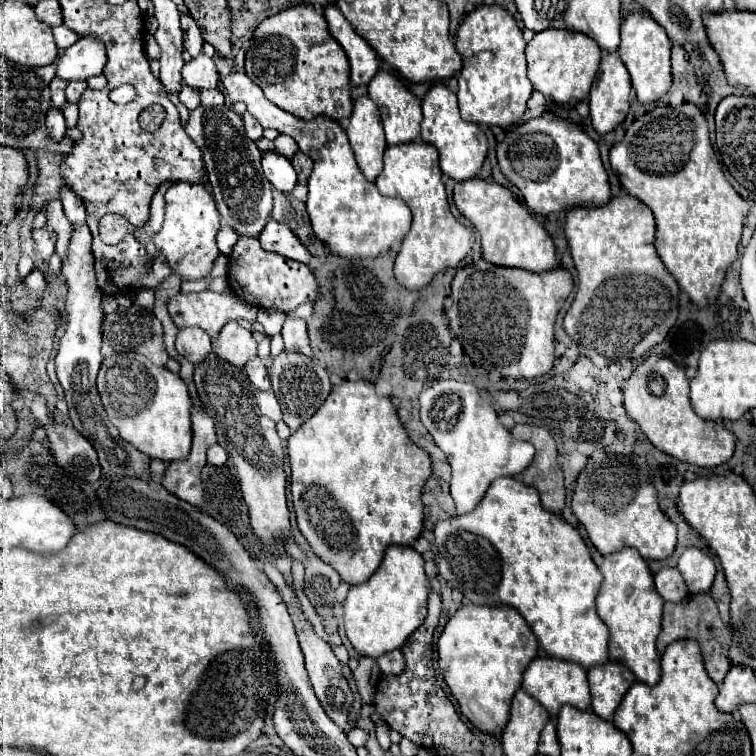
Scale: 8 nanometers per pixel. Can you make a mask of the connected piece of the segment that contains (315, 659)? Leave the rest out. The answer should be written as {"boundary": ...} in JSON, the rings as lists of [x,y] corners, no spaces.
{"boundary":[[[300,603],[298,605],[298,617],[300,617],[300,625],[302,629],[298,629],[298,641],[300,641],[300,647],[302,647],[302,653],[304,653],[304,659],[306,659],[306,671],[308,671],[308,677],[310,677],[310,683],[314,687],[314,693],[316,697],[320,699],[326,715],[340,727],[348,725],[348,711],[352,707],[352,691],[348,687],[348,681],[344,679],[342,675],[342,667],[340,667],[340,661],[336,659],[332,647],[320,639],[312,627],[312,623],[304,617],[302,613],[302,607]]]}

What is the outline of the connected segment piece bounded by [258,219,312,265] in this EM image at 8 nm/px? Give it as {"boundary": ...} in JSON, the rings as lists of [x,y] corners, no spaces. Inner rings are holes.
{"boundary":[[[270,219],[266,223],[266,227],[262,229],[262,235],[258,237],[258,241],[260,241],[264,251],[272,251],[272,253],[278,253],[282,257],[288,257],[288,259],[300,261],[304,265],[310,265],[312,255],[304,249],[300,239],[284,223],[278,223],[278,221]]]}

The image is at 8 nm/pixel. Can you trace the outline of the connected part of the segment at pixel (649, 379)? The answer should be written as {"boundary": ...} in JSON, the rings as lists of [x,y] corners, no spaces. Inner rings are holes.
{"boundary":[[[650,355],[632,371],[622,391],[628,417],[640,425],[642,433],[656,449],[676,457],[682,463],[698,467],[718,467],[732,457],[736,437],[724,429],[724,425],[706,421],[692,411],[684,367],[678,367],[668,357]]]}

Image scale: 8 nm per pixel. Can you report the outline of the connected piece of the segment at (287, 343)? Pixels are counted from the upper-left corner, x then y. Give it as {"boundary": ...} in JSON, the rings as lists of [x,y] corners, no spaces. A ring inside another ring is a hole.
{"boundary":[[[288,317],[284,327],[282,327],[282,337],[284,337],[284,347],[288,351],[312,355],[310,345],[308,345],[308,333],[306,333],[306,321],[304,319]]]}

